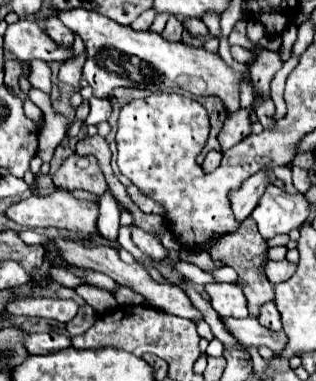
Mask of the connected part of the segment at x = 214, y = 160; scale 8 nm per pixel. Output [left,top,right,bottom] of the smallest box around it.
[201,151,221,173]

